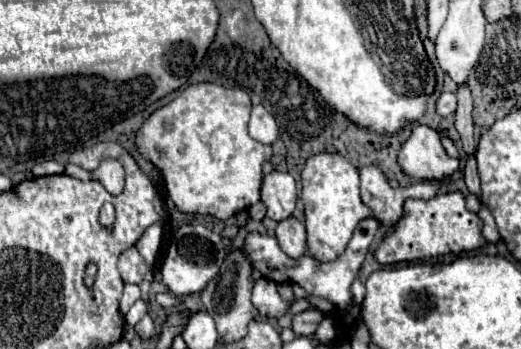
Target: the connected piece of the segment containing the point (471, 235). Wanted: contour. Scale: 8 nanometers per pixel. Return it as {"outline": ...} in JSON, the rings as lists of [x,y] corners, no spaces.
{"outline":[[[460,191],[444,193],[434,199],[406,199],[404,215],[396,223],[394,231],[382,239],[374,251],[374,259],[382,265],[402,263],[402,261],[420,261],[446,253],[462,253],[484,247],[488,241],[482,235],[482,219],[478,213],[466,209],[466,199]]]}

